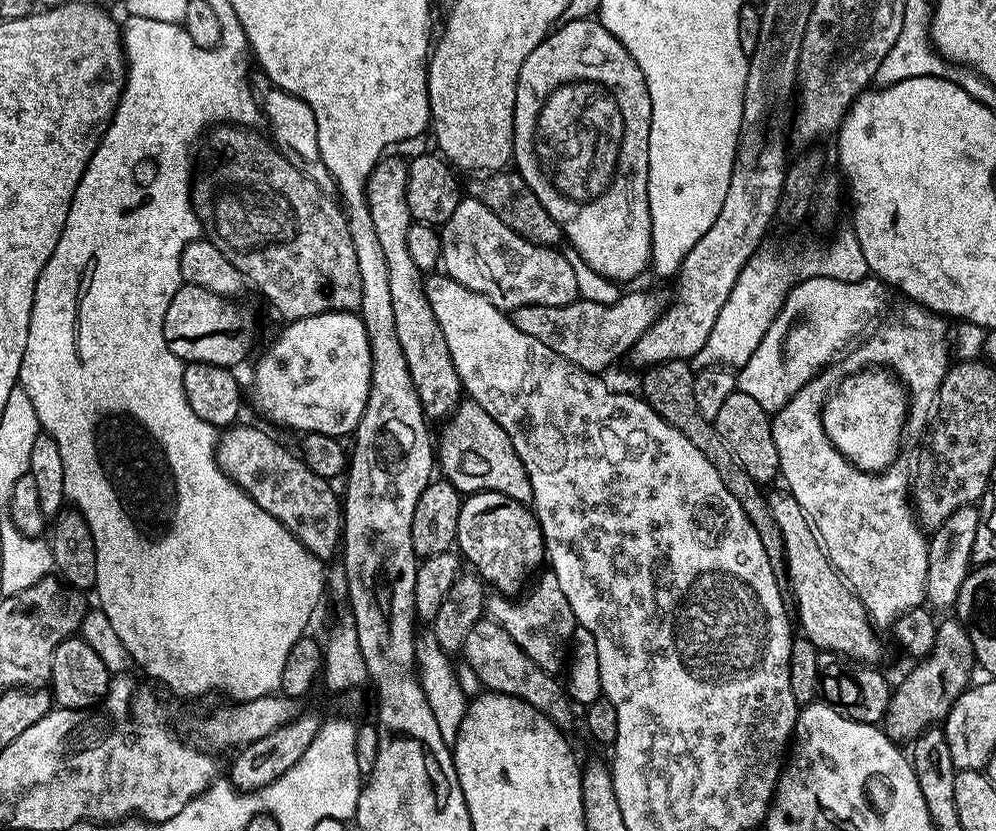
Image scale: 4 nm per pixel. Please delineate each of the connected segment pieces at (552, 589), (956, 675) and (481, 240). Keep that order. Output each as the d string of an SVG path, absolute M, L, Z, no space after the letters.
M544 570L535 580L536 585L521 600L512 600L516 598L504 594L489 595L486 612L490 619L502 626L502 630L506 630L506 634L510 634L510 638L514 638L514 642L518 642L518 646L522 646L522 650L526 650L526 654L530 654L530 658L534 658L534 662L538 662L538 666L542 666L542 670L556 674L569 659L570 645L578 625L574 610L570 610L570 602L566 594L562 594L562 586L558 586L555 574L551 570Z
M955 618L942 620L937 625L934 650L912 667L905 673L902 683L891 689L882 721L885 734L897 742L911 742L931 724L941 723L957 698L971 685L970 676L976 663L973 643L964 625Z
M462 198L458 210L439 229L440 264L451 280L474 290L487 298L495 308L509 314L522 306L566 306L579 297L578 281L574 278L574 268L565 258L563 251L547 244L535 244L510 230L498 214L494 214L482 202Z

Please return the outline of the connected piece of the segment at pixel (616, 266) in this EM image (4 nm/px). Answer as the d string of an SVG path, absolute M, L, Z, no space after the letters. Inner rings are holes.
M599 19L572 20L569 24L563 24L549 31L541 44L530 50L530 58L522 62L514 106L514 168L522 178L526 178L526 186L538 194L538 202L546 206L550 218L558 222L567 243L576 248L594 271L615 282L632 280L649 267L652 258L652 220L644 220L642 214L618 214L626 212L622 196L626 196L628 190L648 190L648 147L652 117L650 94L646 90L642 70L638 70L634 58L620 45L620 40L614 38L614 34L604 29ZM536 164L622 164L626 176L608 176L608 182L596 192L596 196L584 196L570 204L554 194L538 178Z

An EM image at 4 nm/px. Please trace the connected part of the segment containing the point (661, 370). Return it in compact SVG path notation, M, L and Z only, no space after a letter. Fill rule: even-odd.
M667 360L661 364L651 365L644 376L644 392L642 399L651 406L661 418L674 430L681 432L690 443L698 450L702 450L702 455L710 461L710 466L718 470L718 478L722 478L726 490L738 498L738 506L750 518L754 530L758 530L758 538L762 542L762 550L766 550L766 558L770 562L770 570L774 570L776 584L782 590L789 587L788 567L786 566L786 546L782 546L782 530L778 530L778 522L774 522L774 514L770 514L768 497L765 489L746 474L746 469L740 463L738 458L734 458L730 446L718 434L715 423L706 418L702 418L698 410L698 401L694 399L694 378L696 372L693 365L686 360Z

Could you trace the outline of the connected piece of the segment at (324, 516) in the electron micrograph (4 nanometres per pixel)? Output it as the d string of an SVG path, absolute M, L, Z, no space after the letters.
M237 422L219 433L216 464L266 514L278 518L306 550L319 560L331 561L341 547L344 530L342 500L337 489L335 492L327 479L316 476L295 451L283 448L270 433L244 423Z

